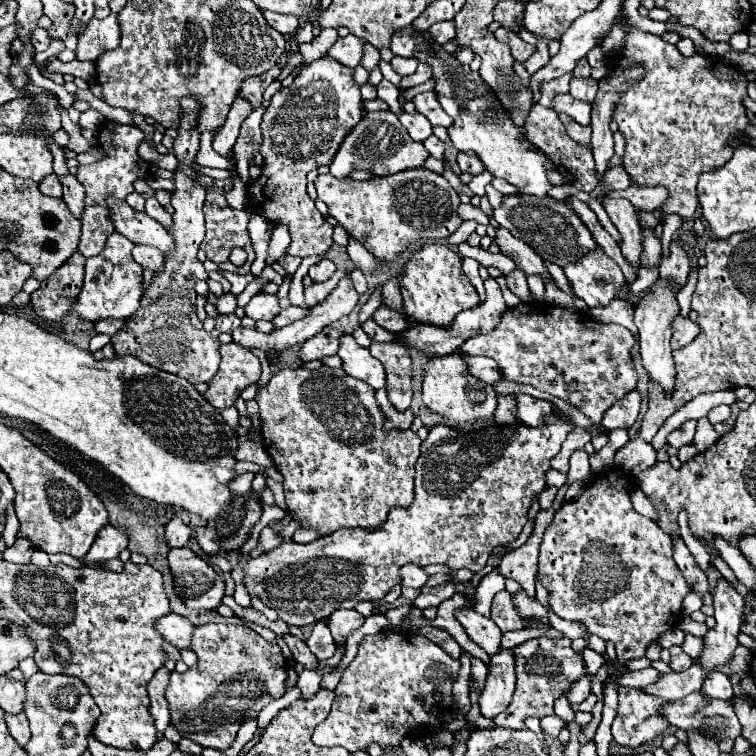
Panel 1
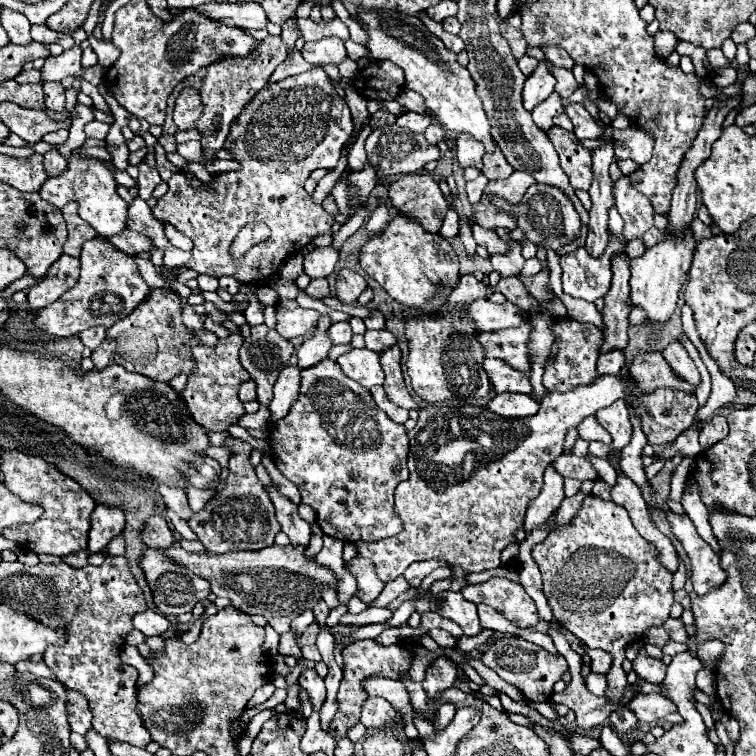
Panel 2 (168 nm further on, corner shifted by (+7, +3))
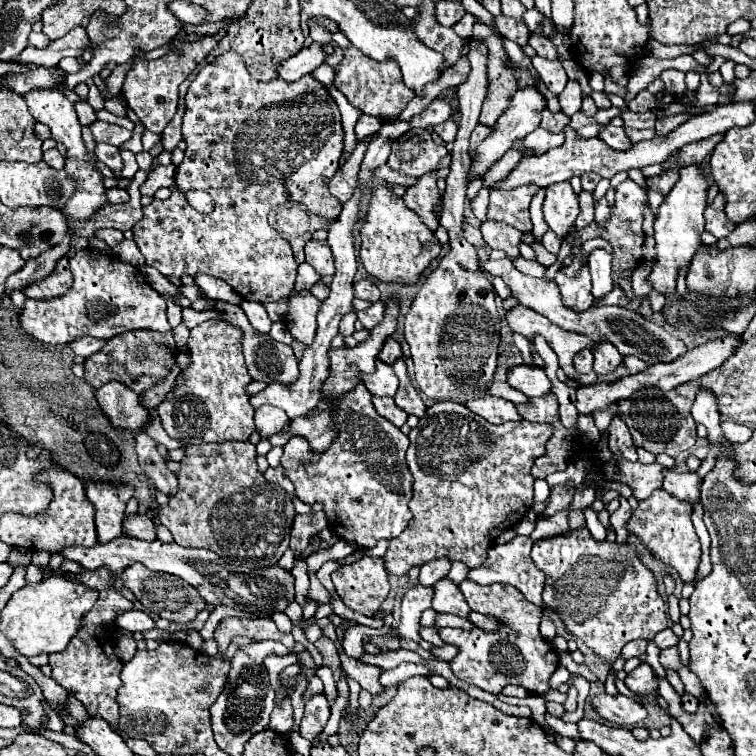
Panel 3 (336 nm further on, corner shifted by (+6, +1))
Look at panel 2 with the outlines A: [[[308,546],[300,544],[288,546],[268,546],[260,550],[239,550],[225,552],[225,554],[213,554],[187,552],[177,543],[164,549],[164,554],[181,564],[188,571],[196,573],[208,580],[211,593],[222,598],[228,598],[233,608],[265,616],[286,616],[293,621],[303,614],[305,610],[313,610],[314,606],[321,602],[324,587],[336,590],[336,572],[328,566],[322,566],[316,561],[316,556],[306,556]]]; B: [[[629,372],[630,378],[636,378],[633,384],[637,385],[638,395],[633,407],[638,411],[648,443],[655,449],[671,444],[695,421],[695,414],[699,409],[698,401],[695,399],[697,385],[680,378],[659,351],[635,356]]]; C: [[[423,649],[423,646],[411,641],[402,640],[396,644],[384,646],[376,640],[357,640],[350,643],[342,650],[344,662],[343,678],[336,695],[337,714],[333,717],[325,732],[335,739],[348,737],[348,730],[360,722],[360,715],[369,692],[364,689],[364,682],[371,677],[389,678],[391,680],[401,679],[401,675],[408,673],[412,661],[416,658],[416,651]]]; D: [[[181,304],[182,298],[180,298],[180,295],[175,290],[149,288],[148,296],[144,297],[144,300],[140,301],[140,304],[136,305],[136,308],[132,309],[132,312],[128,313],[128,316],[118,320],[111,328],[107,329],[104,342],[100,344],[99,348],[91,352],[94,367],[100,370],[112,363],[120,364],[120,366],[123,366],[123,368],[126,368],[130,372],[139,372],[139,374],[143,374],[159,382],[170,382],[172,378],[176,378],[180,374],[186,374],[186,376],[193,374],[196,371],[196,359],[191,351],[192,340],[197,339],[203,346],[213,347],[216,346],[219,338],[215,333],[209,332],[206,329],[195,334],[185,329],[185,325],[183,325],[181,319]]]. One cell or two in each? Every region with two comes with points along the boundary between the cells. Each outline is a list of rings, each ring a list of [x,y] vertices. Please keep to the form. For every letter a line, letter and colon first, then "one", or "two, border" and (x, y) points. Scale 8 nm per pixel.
A: one
B: two, border (638, 394), (649, 393), (660, 387), (672, 387), (694, 395)
C: one
D: one

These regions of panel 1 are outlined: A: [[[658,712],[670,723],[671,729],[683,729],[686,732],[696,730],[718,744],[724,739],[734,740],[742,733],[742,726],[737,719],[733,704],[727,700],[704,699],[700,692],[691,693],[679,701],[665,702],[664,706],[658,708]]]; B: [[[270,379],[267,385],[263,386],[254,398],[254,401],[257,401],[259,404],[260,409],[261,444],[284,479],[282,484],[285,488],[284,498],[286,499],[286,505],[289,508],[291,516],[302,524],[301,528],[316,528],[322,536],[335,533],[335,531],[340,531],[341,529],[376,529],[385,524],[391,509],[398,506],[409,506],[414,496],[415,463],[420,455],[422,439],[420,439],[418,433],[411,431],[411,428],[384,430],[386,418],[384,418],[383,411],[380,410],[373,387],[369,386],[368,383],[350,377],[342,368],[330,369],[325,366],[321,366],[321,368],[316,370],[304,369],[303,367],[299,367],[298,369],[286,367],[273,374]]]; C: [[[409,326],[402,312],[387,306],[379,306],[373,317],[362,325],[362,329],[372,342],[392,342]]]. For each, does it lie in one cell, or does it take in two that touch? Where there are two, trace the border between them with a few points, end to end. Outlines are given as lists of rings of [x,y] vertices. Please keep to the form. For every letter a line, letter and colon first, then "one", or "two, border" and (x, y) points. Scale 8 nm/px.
A: one
B: one
C: two, border (371, 318), (384, 328), (396, 336)

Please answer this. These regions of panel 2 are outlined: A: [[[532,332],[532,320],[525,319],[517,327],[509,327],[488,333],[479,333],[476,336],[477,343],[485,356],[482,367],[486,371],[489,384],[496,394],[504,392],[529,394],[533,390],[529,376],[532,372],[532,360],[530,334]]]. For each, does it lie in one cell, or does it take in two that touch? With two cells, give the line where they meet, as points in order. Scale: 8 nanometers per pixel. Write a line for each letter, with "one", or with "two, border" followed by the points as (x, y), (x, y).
A: two, border (485, 358), (501, 359), (528, 377)

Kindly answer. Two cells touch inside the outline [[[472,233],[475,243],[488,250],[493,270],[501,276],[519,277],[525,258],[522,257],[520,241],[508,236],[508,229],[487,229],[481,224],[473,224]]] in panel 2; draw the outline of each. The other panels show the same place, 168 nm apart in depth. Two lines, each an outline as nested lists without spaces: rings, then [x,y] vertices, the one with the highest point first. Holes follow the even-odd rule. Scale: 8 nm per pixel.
[[[473,224],[472,233],[475,243],[484,246],[488,250],[489,257],[496,254],[505,255],[512,249],[512,244],[507,240],[503,240],[501,236],[495,232],[495,229],[484,228],[481,224]]]
[[[500,227],[499,229],[495,229],[495,232],[497,232],[498,235],[503,238],[503,240],[507,240],[508,243],[511,243],[512,249],[510,252],[508,252],[508,254],[496,254],[490,257],[490,260],[492,262],[491,265],[494,268],[493,270],[504,277],[519,277],[520,271],[522,271],[523,264],[525,264],[525,258],[523,258],[521,254],[521,242],[516,242],[514,241],[514,239],[511,239],[508,236],[509,231],[506,228],[502,229],[502,227]]]

